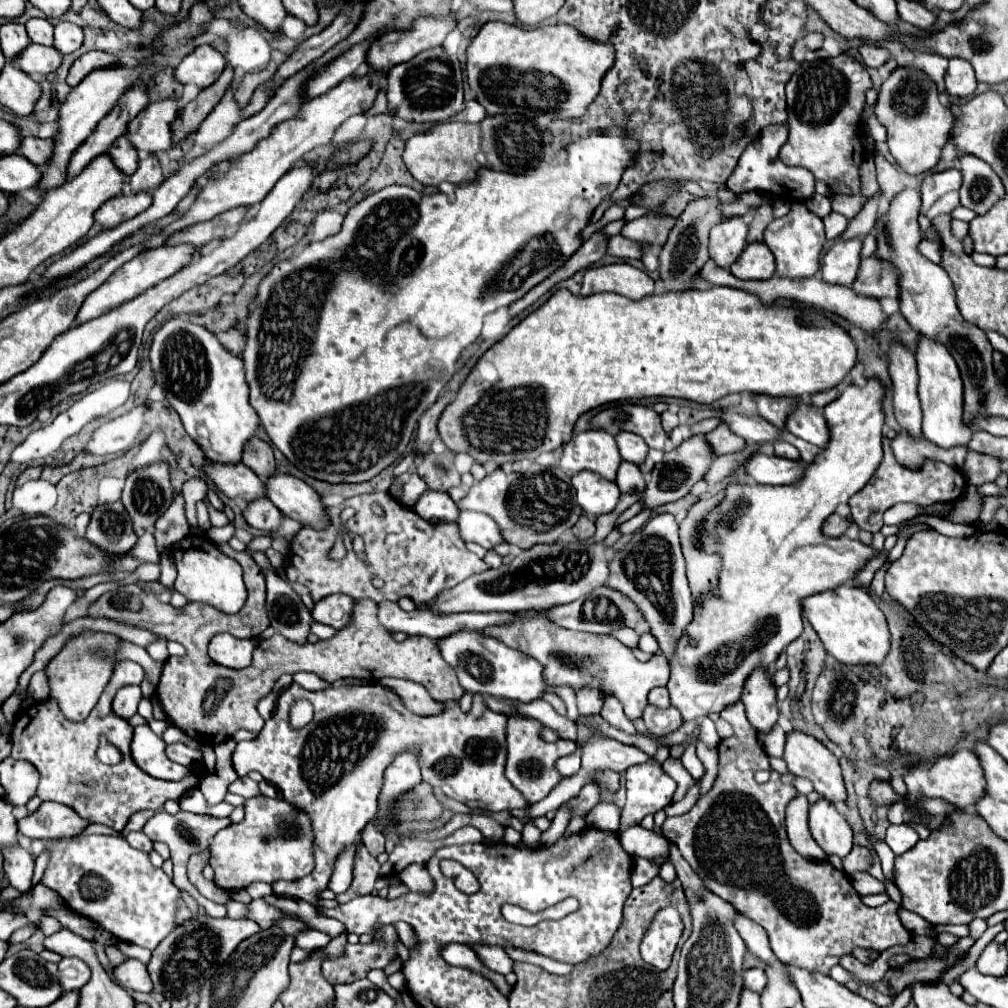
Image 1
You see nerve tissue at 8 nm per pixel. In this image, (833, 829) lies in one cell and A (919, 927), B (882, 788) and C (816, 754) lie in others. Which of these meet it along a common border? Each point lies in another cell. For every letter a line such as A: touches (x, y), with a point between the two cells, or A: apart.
A: apart
B: apart
C: touches (827, 799)

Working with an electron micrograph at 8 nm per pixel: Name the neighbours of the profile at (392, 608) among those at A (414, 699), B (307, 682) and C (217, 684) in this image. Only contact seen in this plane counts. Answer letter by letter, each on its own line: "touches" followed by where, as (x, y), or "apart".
A: apart
B: apart
C: touches (380, 623)

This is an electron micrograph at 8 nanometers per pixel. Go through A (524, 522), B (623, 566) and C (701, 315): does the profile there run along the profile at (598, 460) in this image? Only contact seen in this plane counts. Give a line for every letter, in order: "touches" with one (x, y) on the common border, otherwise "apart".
A: touches (564, 471)
B: apart
C: touches (565, 442)

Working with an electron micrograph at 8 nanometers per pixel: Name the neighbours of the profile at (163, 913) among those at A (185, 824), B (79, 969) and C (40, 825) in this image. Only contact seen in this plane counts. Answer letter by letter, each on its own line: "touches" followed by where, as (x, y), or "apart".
A: touches (177, 886)
B: apart
C: touches (63, 837)

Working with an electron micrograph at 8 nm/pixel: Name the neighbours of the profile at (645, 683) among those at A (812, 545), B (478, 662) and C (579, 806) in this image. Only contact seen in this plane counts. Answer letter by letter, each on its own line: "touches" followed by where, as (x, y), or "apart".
A: touches (669, 672)
B: touches (532, 658)
C: apart

